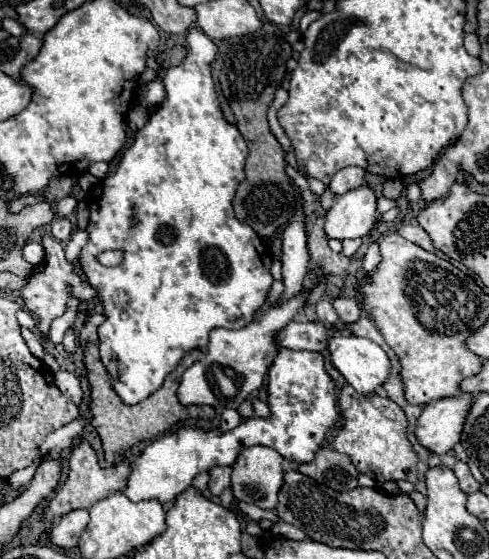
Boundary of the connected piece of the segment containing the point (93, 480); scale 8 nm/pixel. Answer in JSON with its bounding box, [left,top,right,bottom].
[45,442,133,520]

